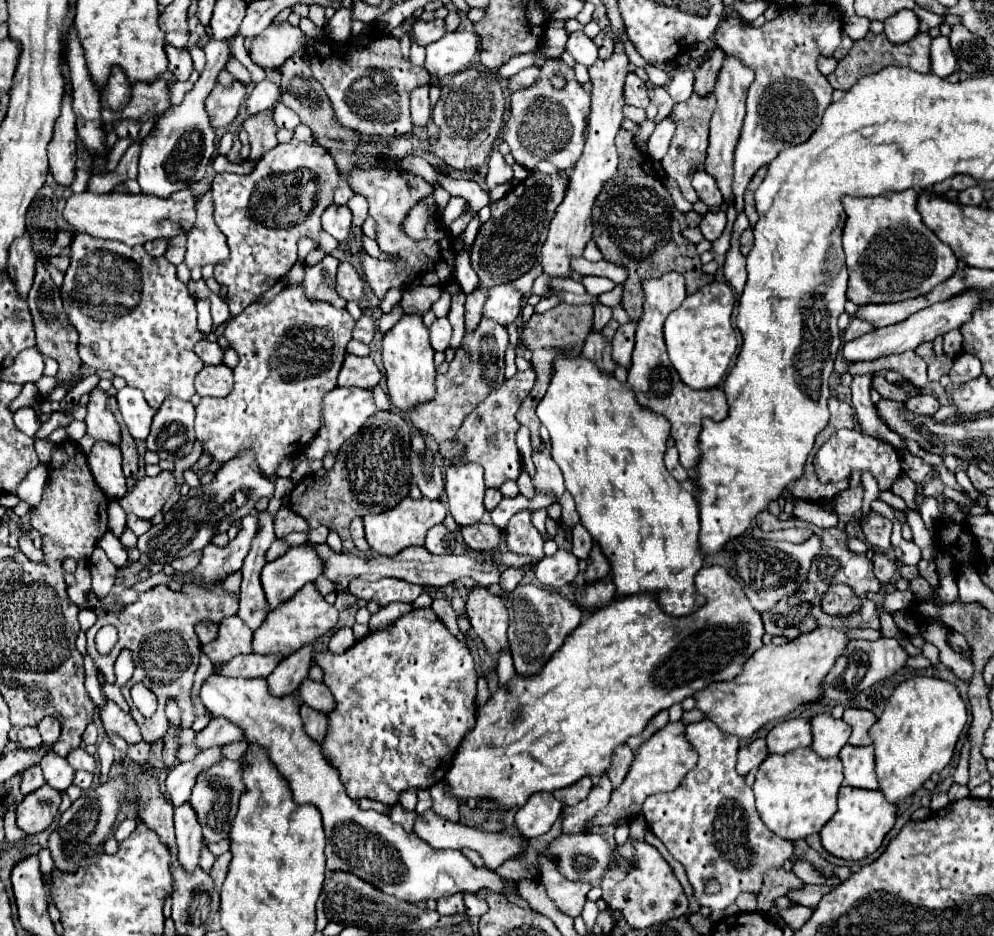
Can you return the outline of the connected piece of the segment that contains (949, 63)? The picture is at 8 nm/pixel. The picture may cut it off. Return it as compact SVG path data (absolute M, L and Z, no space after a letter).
M935 37L931 43L931 67L933 73L939 77L949 77L951 73L957 71L957 59L951 51L949 37Z

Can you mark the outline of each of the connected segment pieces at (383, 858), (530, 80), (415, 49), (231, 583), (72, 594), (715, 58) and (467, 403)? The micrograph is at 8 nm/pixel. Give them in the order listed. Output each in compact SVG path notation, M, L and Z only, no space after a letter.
M213 673L203 681L199 697L213 717L227 717L235 721L245 731L247 741L263 745L269 751L271 761L291 785L293 801L299 805L313 803L321 811L327 835L325 857L329 871L353 873L383 893L409 903L449 897L463 891L475 893L479 889L501 893L507 885L515 887L513 881L501 879L495 871L487 867L475 867L461 851L437 851L415 833L407 835L407 831L393 823L387 815L377 811L363 811L353 799L347 797L337 769L331 767L331 763L325 759L321 747L315 745L303 731L299 699L293 695L271 695L267 689L267 679L223 677Z
M533 65L533 67L527 67L523 71L519 71L517 75L513 75L509 79L509 89L511 91L517 91L517 89L525 89L529 85L533 85L541 75L541 67L539 65Z
M411 33L411 53L409 53L409 59L415 65L423 65L423 61L425 61L425 47L415 41L415 35L413 33Z
M238 571L234 574L231 574L223 581L223 588L228 593L233 593L233 595L237 595L237 597L240 594L240 581L242 579L241 572Z
M79 561L75 574L77 574L77 581L68 586L67 595L71 602L75 603L80 609L91 609L93 605L87 599L87 594L91 588L91 574L88 564Z
M717 47L713 49L711 57L701 63L701 67L695 71L695 95L707 97L715 89L715 81L719 77L719 71L725 63L725 53Z
M487 317L481 319L475 331L467 331L461 343L461 349L455 353L455 359L449 363L447 373L437 373L437 395L427 405L419 405L409 413L411 423L429 439L441 443L447 439L455 439L463 419L495 389L499 389L505 381L505 345L507 345L507 329L497 321Z

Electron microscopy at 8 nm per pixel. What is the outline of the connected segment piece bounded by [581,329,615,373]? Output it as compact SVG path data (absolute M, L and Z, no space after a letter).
M593 329L593 331L589 331L589 335L587 335L587 339L585 339L585 347L583 347L581 353L583 353L585 357L593 359L601 369L613 373L615 361L613 361L613 357L611 357L611 351L613 351L611 341L607 341L601 331L595 331L595 329Z

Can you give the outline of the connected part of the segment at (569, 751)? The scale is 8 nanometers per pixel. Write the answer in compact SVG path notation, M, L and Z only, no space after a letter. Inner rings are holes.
M711 565L711 567L703 567L697 575L695 575L695 589L697 589L697 595L705 597L705 605L701 605L697 611L689 613L689 615L683 615L683 617L673 617L673 615L667 615L659 601L657 601L657 595L651 595L651 593L639 593L639 595L629 595L629 597L623 597L623 599L615 599L611 605L607 607L601 607L597 611L593 611L573 633L571 637L567 637L563 649L559 653L555 653L555 657L551 659L551 663L545 665L543 673L539 677L531 677L531 681L523 681L523 677L515 675L513 681L509 683L509 691L505 689L499 689L479 711L477 711L477 723L475 727L467 733L467 737L461 741L457 753L455 753L455 759L453 759L453 765L449 769L449 773L445 775L447 783L451 785L451 795L455 795L457 799L483 799L483 797L491 797L493 801L499 801L499 807L501 809L509 809L509 807L521 807L529 795L533 793L539 793L539 791L555 791L555 789L563 789L563 787L569 787L573 785L575 781L579 781L581 777L603 777L607 775L607 771L611 769L611 761L613 761L613 753L619 745L625 745L629 737L633 735L639 735L647 723L663 709L669 709L673 703L681 703L685 697L689 695L695 695L697 691L705 689L707 685L715 683L715 681L733 681L745 667L745 661L747 657L751 657L759 647L763 647L763 621L761 621L761 613L755 611L751 607L751 603L747 601L747 595L743 593L743 587L727 573L725 567L719 567L719 565ZM515 709L521 711L521 717L519 721L511 721L511 713L515 713Z

